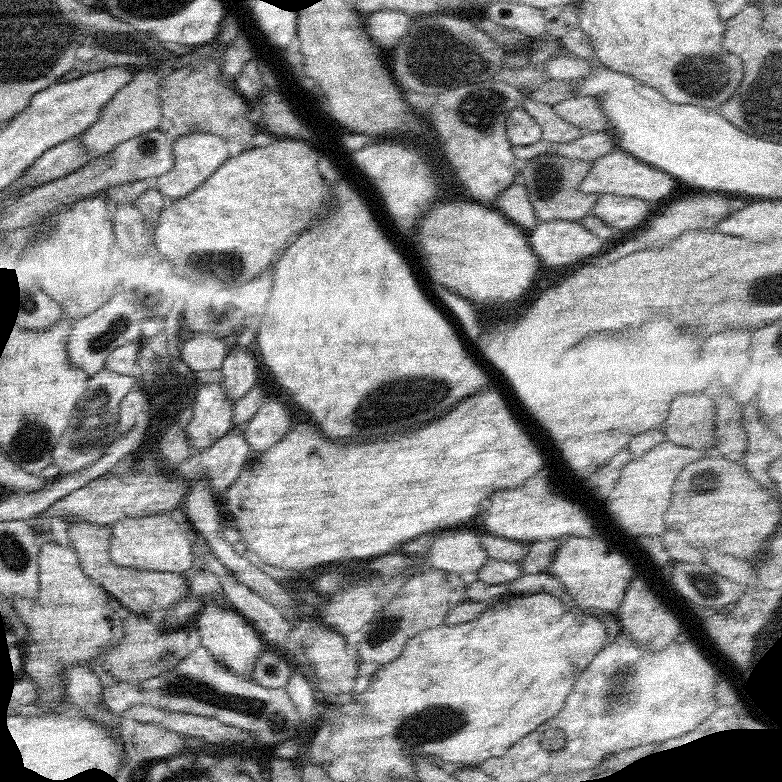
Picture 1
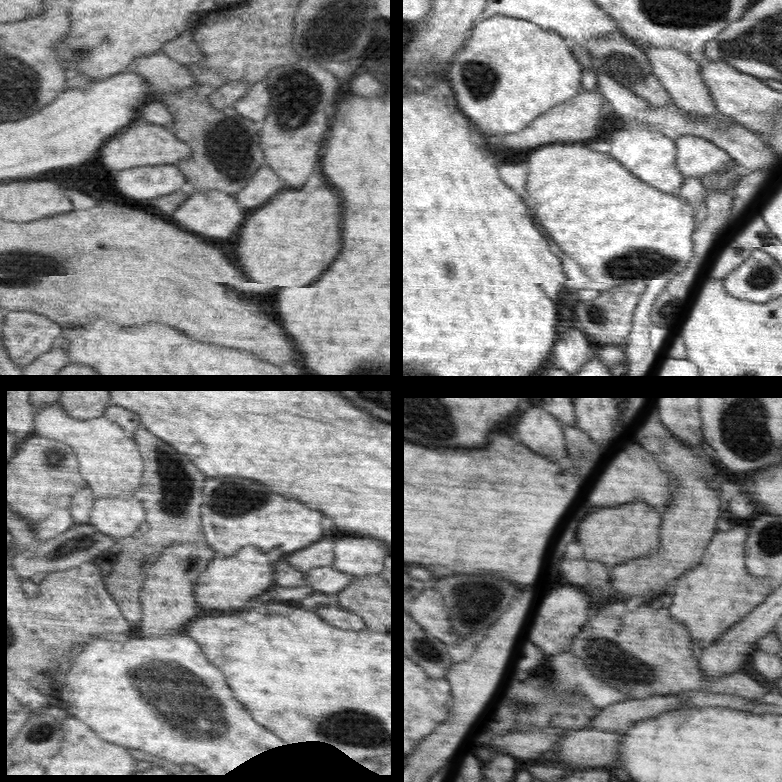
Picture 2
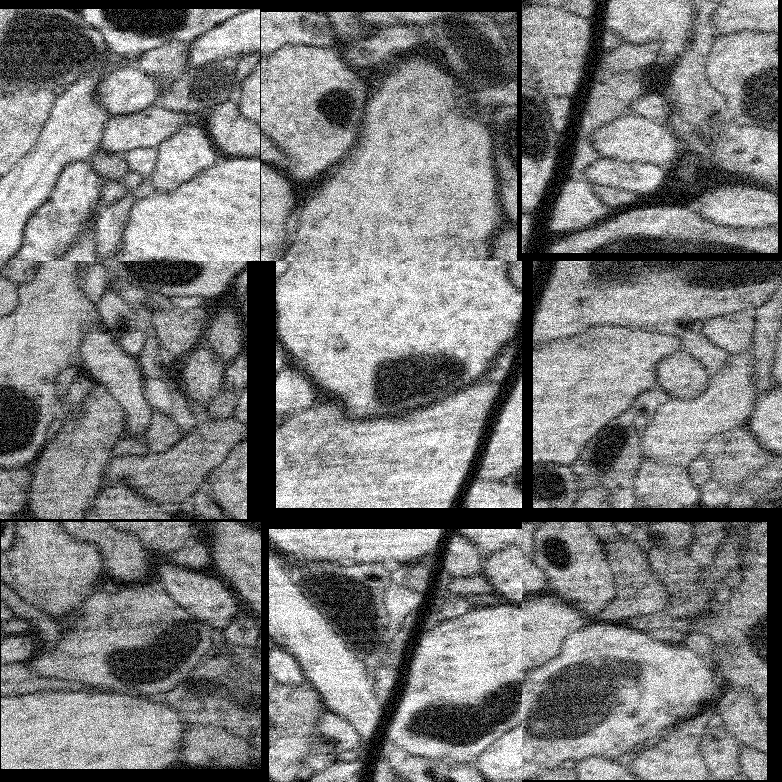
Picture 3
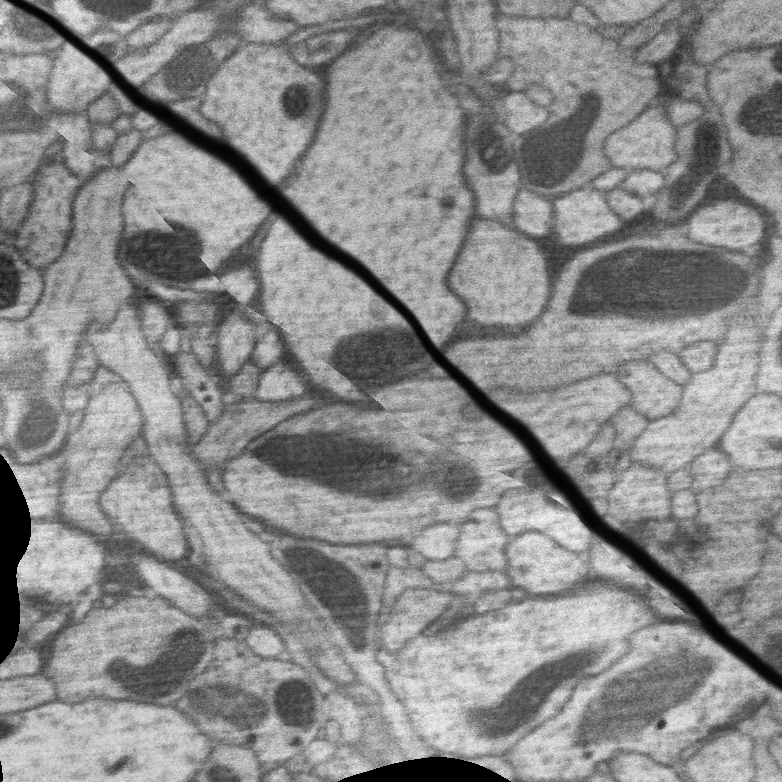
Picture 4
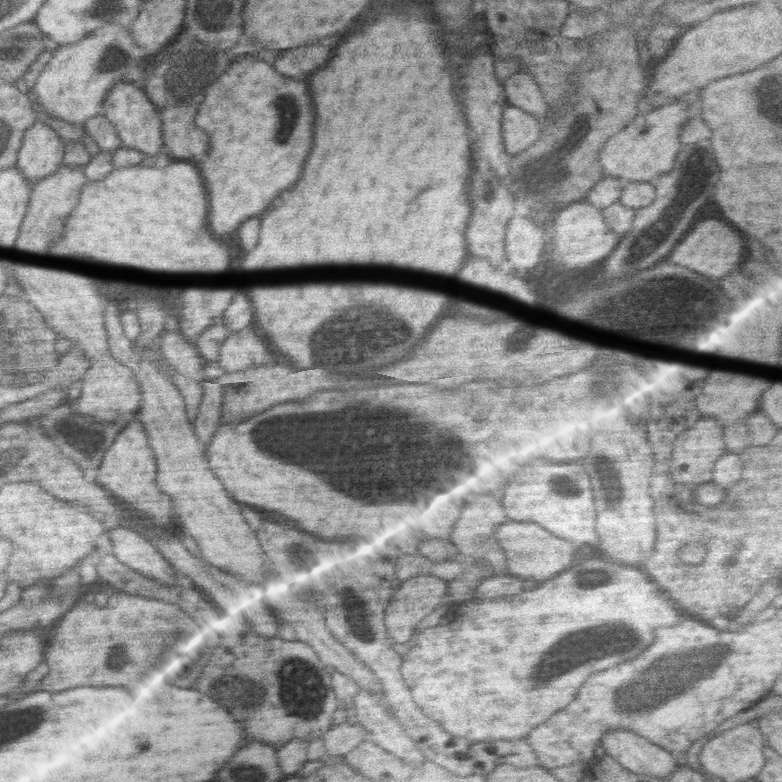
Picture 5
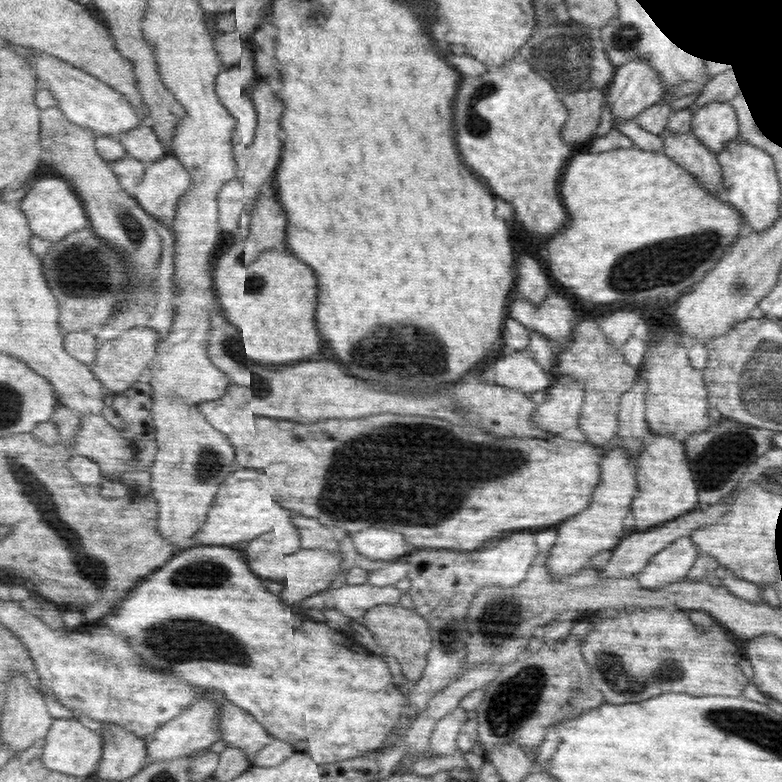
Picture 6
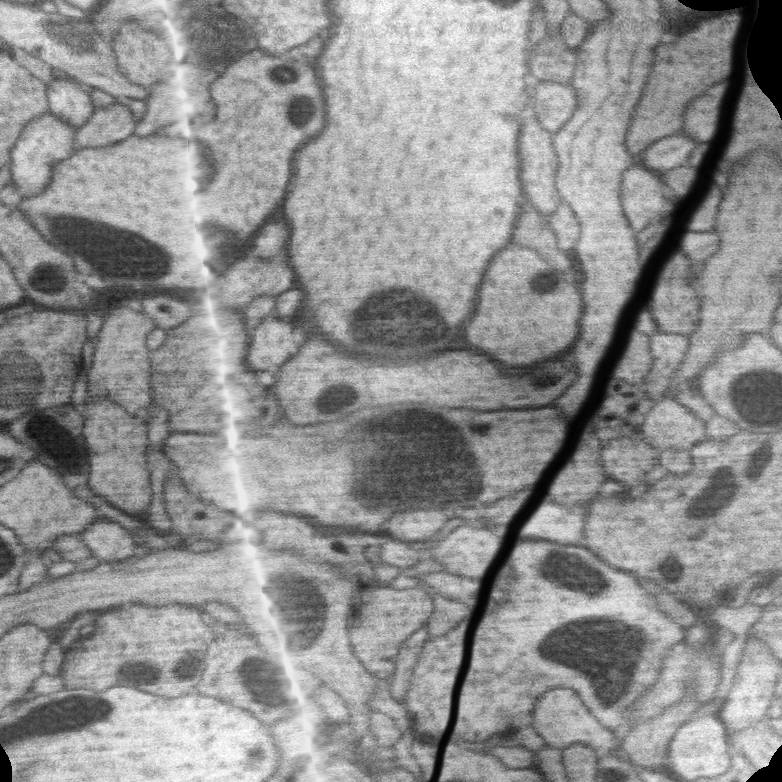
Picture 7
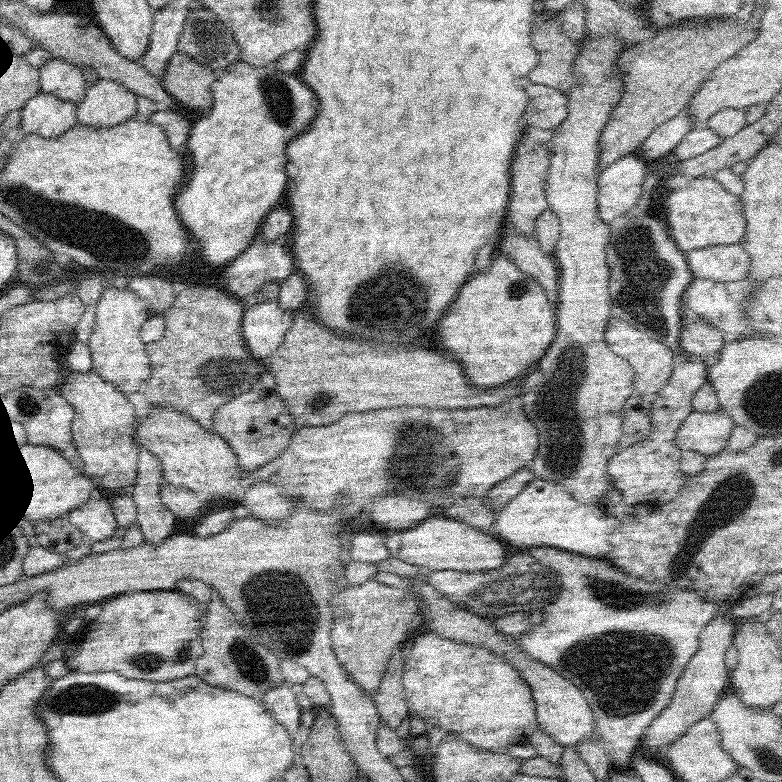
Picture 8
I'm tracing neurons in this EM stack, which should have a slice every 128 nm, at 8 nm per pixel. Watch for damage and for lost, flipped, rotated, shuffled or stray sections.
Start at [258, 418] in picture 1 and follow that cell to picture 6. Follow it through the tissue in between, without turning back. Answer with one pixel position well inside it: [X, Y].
[516, 372]

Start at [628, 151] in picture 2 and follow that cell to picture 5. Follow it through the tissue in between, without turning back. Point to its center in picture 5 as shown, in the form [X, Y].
[138, 123]

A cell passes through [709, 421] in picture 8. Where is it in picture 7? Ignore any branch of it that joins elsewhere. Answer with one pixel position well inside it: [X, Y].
[671, 426]

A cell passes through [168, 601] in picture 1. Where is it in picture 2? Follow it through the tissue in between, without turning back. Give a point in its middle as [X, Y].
[686, 525]

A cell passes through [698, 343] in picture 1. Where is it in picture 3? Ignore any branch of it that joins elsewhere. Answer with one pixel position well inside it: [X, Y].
[329, 477]

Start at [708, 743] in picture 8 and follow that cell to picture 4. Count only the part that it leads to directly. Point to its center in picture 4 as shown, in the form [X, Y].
[724, 767]

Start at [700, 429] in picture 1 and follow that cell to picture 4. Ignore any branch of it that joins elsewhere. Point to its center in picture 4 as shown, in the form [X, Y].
[654, 394]

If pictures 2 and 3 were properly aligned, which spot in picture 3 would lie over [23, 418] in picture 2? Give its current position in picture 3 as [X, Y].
[756, 406]

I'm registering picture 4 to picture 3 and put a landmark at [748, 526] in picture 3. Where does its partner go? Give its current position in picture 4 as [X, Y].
[749, 536]

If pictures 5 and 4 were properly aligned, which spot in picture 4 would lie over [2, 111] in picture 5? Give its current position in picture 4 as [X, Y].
[28, 71]

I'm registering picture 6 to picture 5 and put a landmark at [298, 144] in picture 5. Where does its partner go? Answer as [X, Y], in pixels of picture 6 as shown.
[457, 136]

